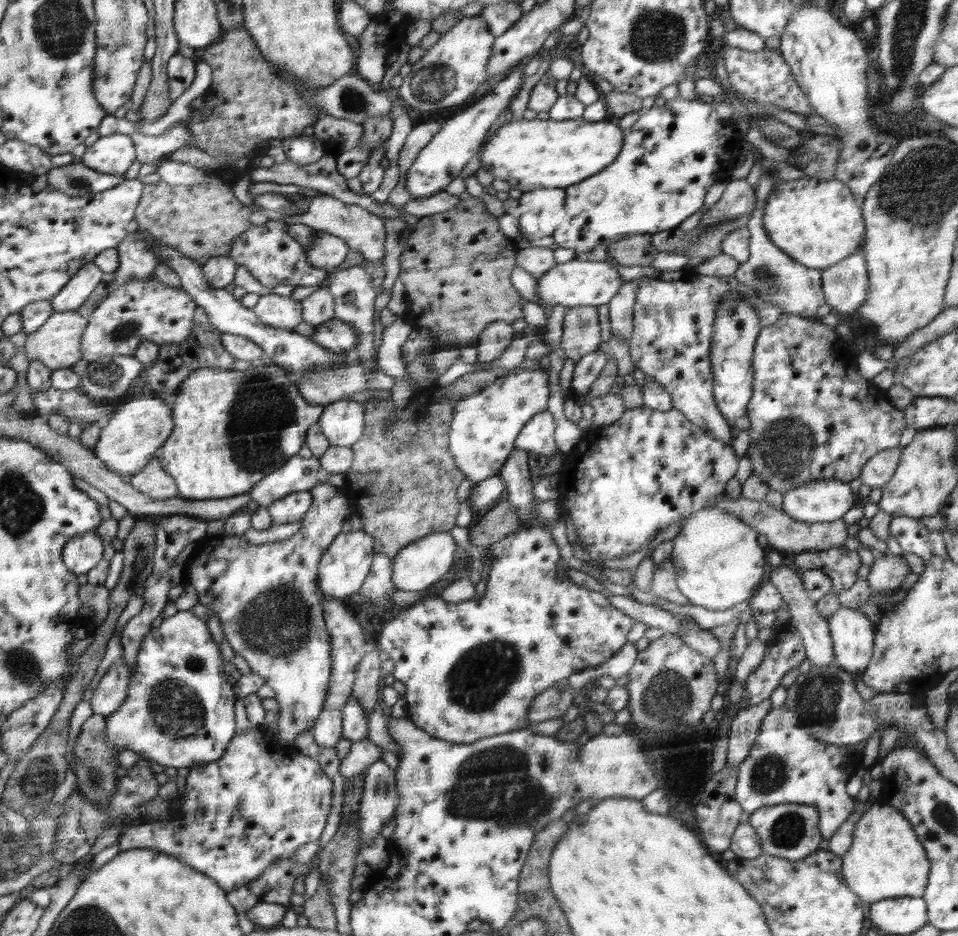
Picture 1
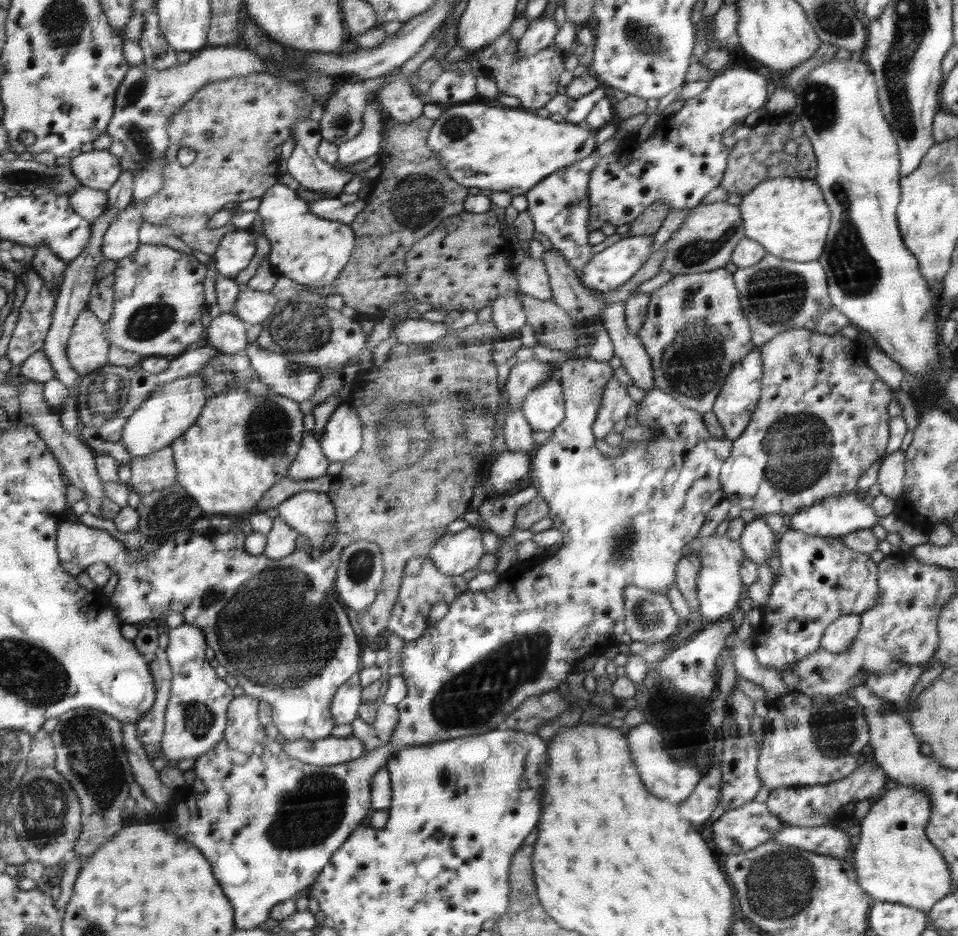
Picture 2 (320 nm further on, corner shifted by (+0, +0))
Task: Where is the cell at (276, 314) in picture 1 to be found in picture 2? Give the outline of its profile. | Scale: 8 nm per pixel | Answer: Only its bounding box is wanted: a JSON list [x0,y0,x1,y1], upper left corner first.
[234,289,279,326]

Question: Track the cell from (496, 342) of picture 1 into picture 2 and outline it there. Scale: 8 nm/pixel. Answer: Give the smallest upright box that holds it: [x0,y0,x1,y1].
[492,290,527,338]

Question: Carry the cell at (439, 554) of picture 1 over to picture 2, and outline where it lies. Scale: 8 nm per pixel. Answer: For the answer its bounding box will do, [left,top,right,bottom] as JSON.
[427,527,484,574]

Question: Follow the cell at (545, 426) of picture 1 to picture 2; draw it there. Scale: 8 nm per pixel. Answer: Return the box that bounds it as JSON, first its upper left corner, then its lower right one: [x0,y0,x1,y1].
[522,372,565,432]

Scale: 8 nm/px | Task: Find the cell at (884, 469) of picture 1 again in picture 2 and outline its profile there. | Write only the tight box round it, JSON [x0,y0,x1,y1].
[877,449,905,500]

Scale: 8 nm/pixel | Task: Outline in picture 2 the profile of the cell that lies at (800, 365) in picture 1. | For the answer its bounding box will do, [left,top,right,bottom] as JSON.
[719,328,893,516]

